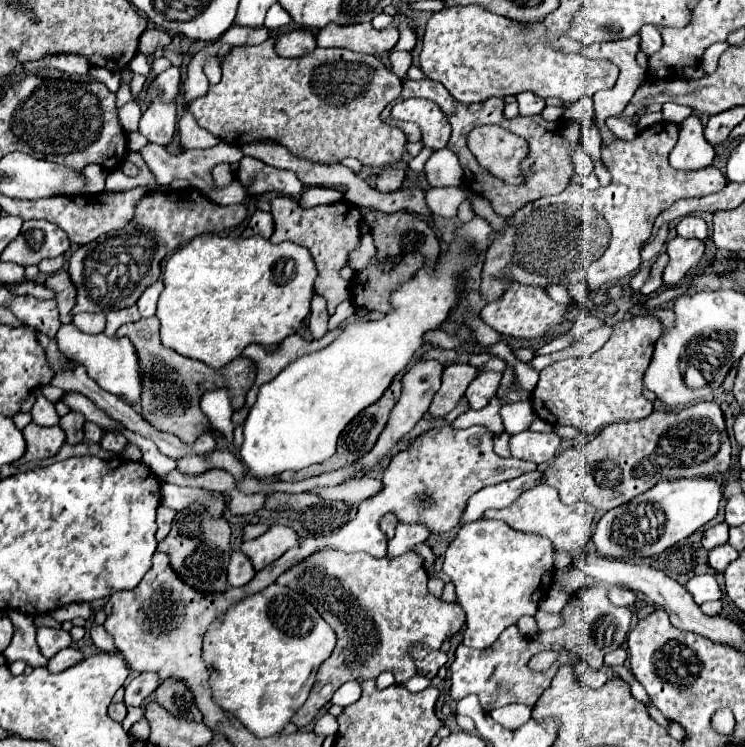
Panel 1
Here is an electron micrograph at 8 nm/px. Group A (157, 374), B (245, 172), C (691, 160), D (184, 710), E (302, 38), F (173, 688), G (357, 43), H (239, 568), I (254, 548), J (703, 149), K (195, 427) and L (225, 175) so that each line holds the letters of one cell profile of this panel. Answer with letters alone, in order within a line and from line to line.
A K
B
C J
D F
E
G
H
I
L

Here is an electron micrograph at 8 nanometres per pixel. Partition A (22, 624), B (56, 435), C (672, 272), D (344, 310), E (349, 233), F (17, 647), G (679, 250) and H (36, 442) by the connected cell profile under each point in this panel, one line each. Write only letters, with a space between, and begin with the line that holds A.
A F
B H
C G
D
E

